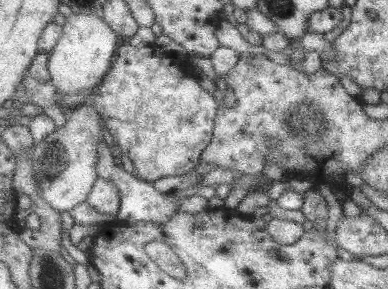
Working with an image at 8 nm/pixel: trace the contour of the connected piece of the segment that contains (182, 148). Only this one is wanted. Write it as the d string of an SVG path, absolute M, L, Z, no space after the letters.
M128 43L120 47L118 57L108 77L106 77L103 84L98 87L98 92L91 95L90 103L101 111L104 119L108 122L108 128L112 136L118 141L118 150L125 152L133 160L137 168L137 176L146 181L155 182L156 179L161 180L161 178L165 178L165 176L183 176L183 174L189 175L190 172L194 172L195 168L201 166L201 162L204 161L204 150L212 144L212 140L215 138L216 120L218 119L221 107L219 107L217 98L215 98L211 92L203 90L199 78L195 78L195 76L191 76L191 74L193 74L193 72L191 72L187 66L179 66L173 58L169 56L155 56L155 48L151 48L151 44L139 48Z

